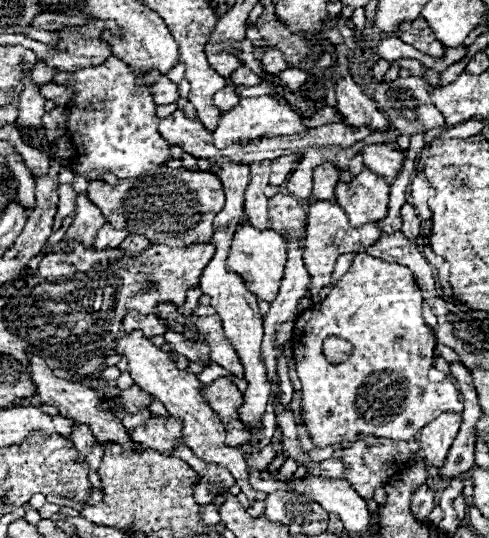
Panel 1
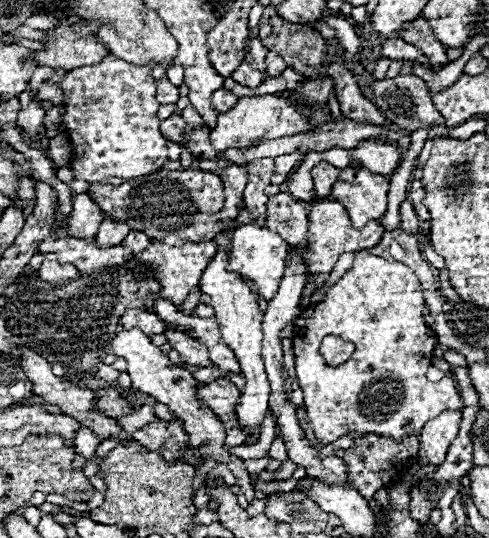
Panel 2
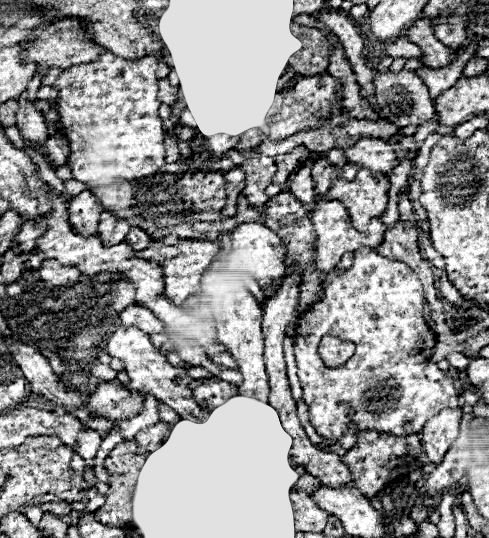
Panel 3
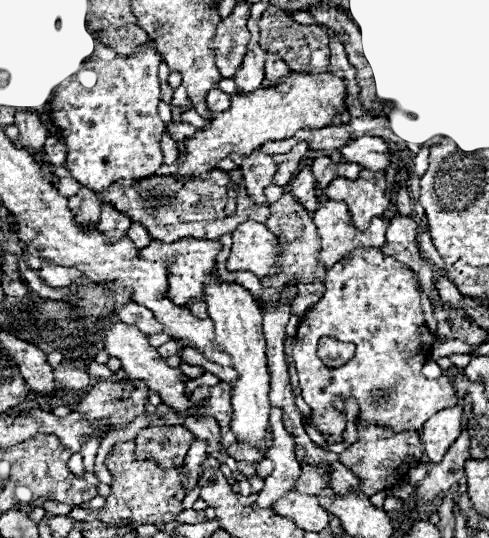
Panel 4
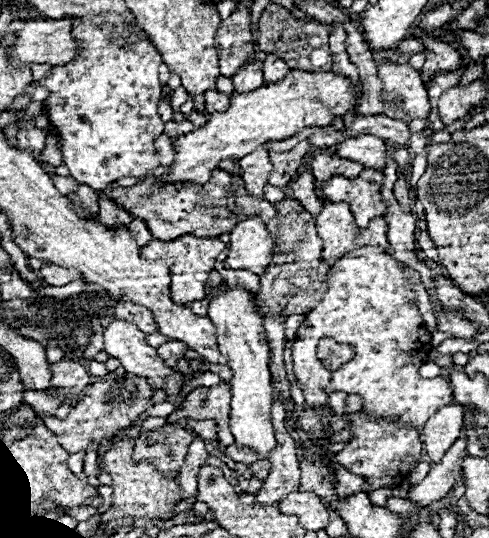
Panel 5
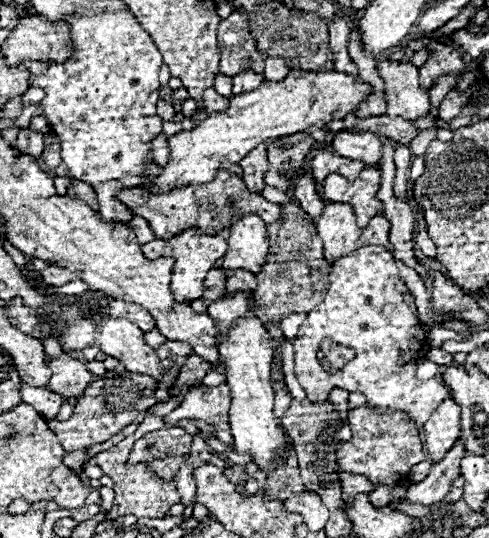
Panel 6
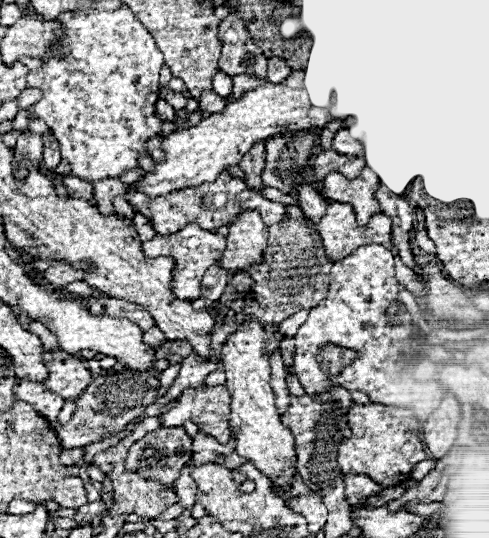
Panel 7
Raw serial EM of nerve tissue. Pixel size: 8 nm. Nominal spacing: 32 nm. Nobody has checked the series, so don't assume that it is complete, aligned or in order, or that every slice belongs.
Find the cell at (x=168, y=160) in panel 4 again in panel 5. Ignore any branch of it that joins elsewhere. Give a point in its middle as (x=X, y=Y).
(x=164, y=146)

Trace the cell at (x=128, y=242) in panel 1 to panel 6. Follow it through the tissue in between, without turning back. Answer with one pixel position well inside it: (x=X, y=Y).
(x=141, y=227)

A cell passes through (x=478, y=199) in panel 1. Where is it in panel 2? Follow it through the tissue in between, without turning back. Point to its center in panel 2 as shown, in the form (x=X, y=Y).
(x=486, y=214)

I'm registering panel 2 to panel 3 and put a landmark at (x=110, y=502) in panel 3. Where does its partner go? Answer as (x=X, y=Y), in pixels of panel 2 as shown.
(x=110, y=502)

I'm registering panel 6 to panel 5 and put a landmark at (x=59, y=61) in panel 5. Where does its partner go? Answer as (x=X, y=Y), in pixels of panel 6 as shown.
(x=59, y=61)

